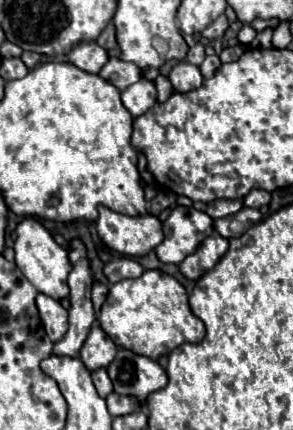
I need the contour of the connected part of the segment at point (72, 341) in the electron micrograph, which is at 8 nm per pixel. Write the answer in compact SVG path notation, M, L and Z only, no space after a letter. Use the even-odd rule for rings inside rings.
M79 238L69 242L69 260L71 260L71 274L69 274L69 330L67 334L55 344L53 352L63 356L77 356L79 348L83 346L89 328L95 320L93 304L91 304L91 288L93 288L93 272L87 260L85 246Z

